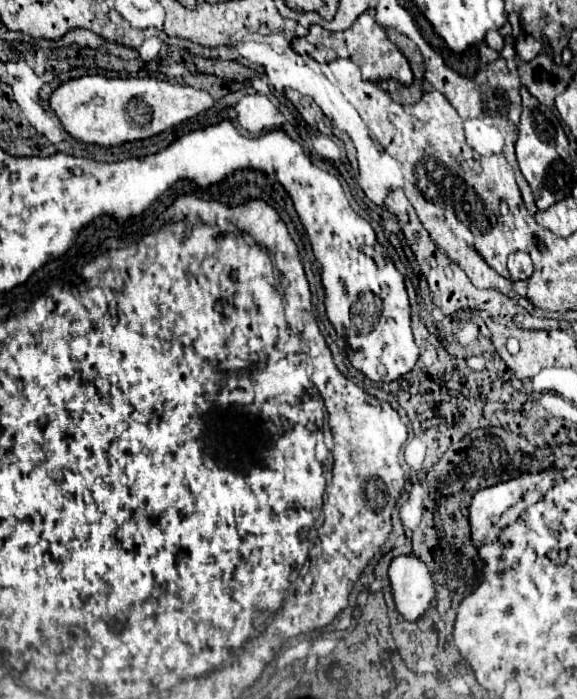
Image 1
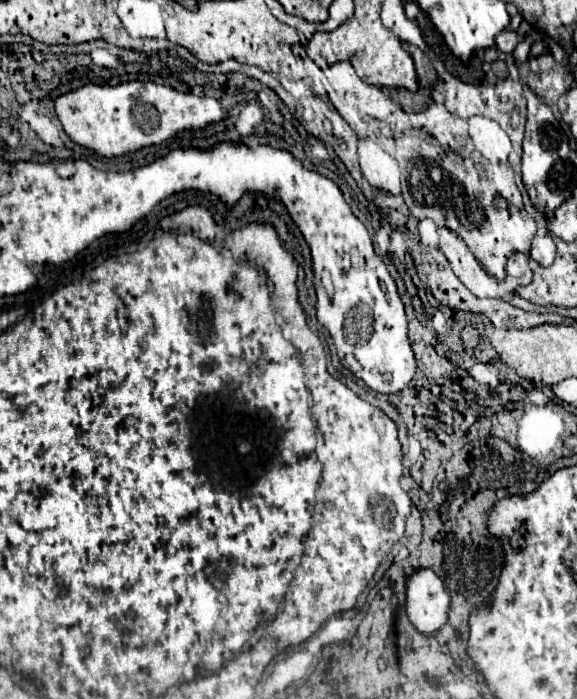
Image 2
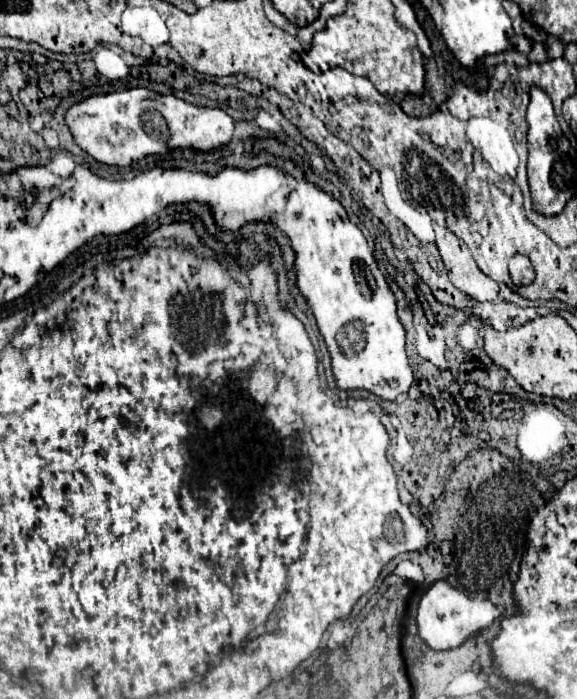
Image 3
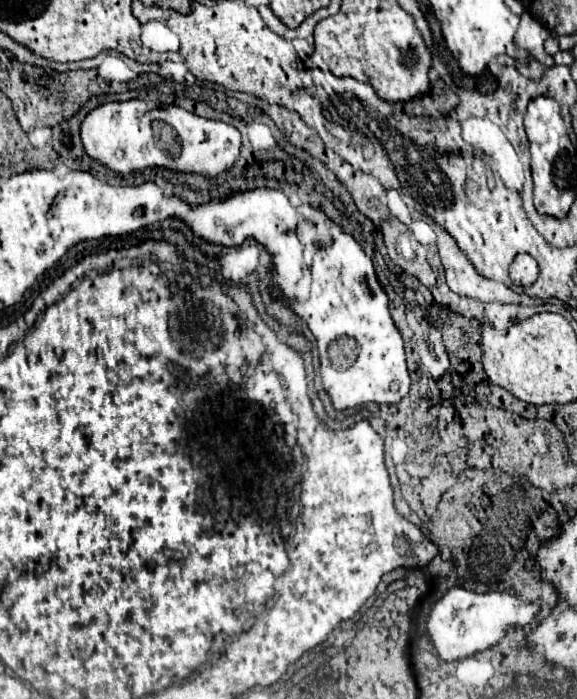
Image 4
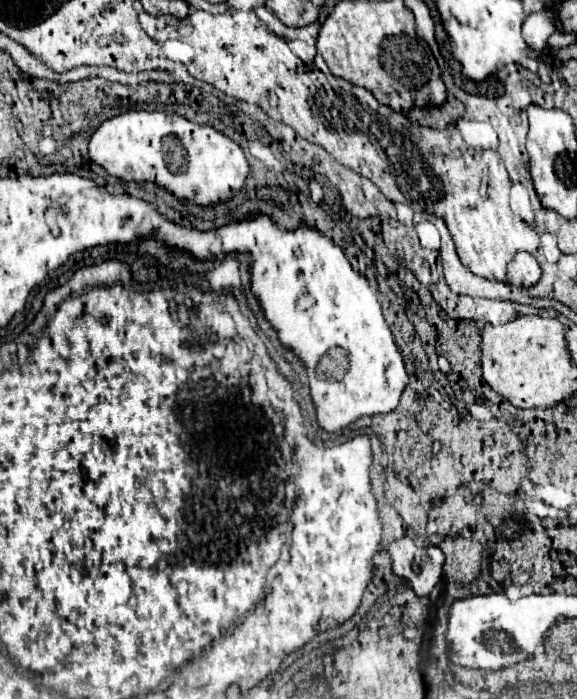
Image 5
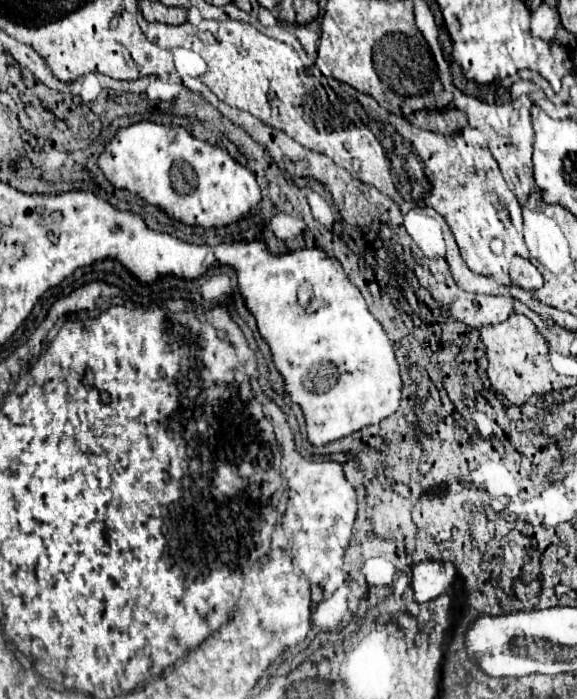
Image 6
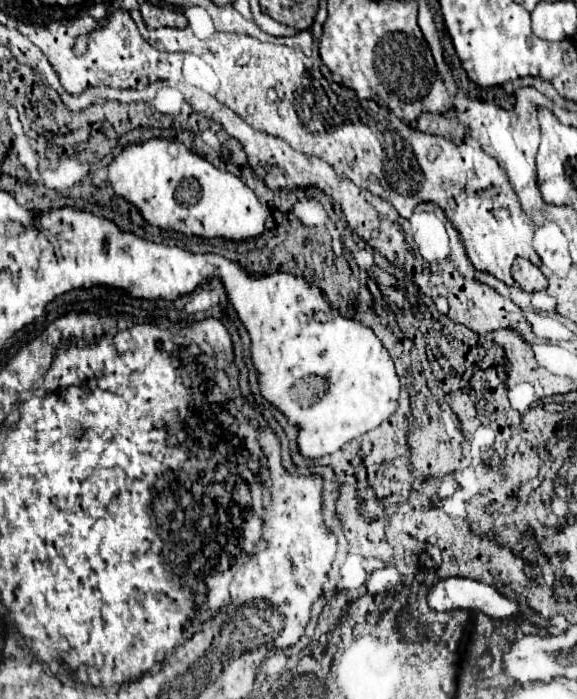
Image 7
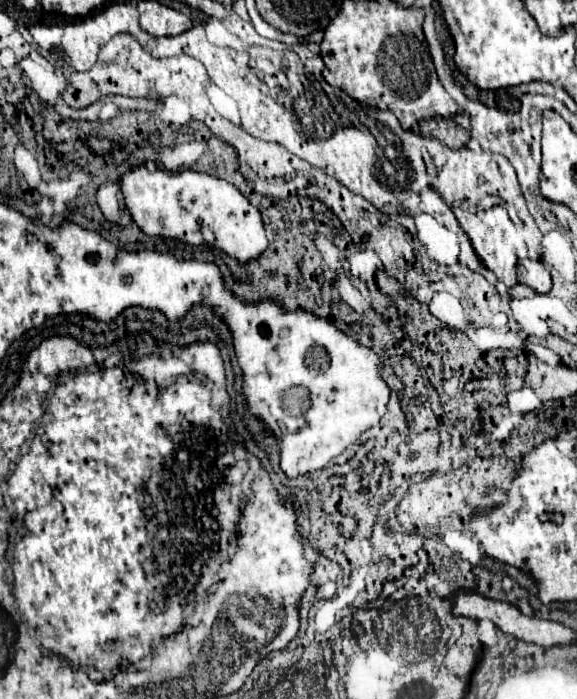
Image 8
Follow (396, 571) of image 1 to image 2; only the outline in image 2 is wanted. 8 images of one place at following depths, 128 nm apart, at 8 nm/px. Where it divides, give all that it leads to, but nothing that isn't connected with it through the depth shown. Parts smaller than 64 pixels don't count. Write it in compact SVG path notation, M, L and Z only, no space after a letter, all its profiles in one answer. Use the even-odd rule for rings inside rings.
M414 570L406 582L406 612L424 636L436 636L448 624L450 596L432 570Z

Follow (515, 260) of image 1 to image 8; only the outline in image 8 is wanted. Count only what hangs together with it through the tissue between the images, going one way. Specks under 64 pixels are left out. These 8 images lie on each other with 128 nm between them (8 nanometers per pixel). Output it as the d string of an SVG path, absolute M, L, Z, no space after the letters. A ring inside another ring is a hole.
M518 260L518 282L530 286L538 294L548 294L552 288L552 278L540 260Z

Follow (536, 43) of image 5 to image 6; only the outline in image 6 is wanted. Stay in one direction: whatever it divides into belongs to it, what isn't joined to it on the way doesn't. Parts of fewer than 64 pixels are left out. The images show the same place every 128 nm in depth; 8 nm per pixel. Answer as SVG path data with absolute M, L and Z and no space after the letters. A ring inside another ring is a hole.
M542 2L538 10L532 12L532 24L530 24L532 36L538 36L542 40L554 40L558 26L560 26L560 12L554 6Z

